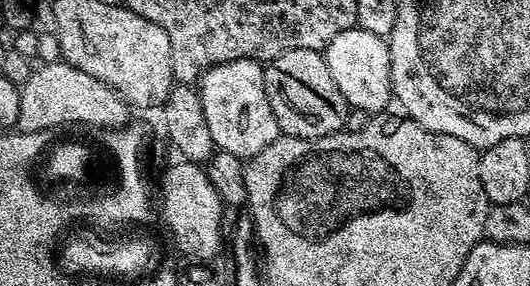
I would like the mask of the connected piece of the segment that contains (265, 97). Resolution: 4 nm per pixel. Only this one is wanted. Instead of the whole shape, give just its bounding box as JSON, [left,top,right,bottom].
[198,60,279,158]

